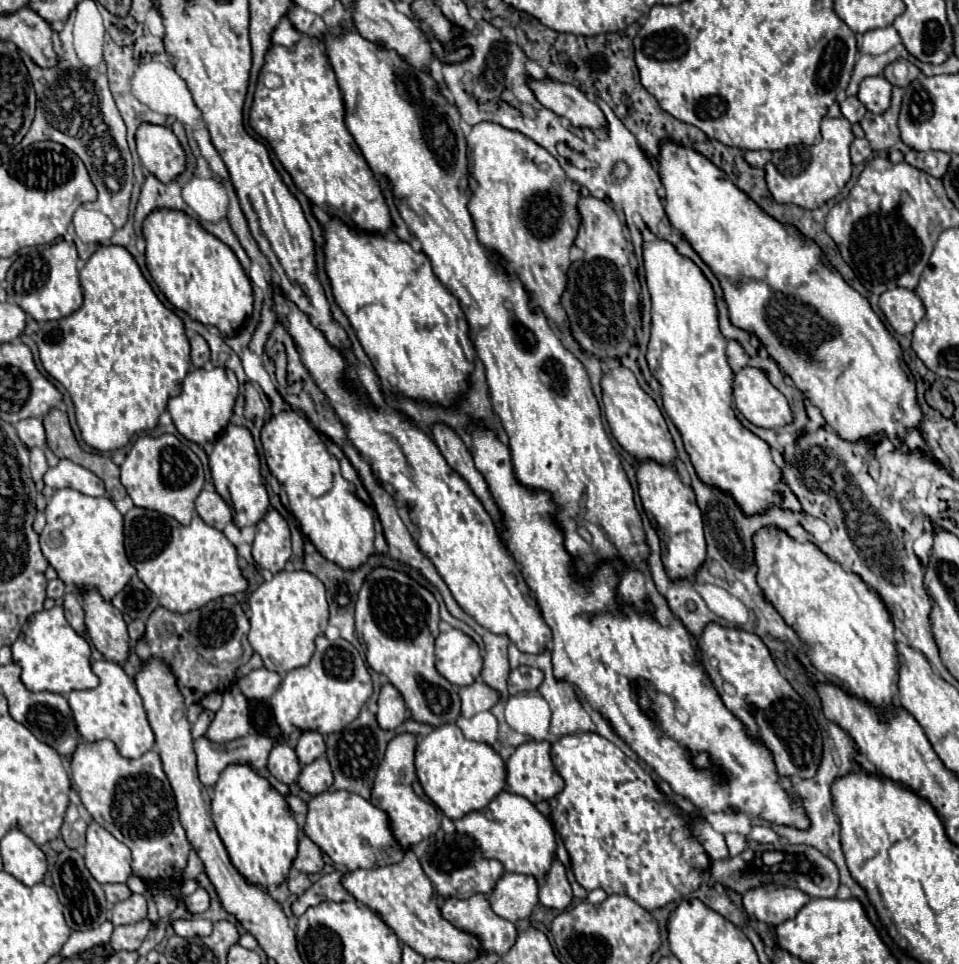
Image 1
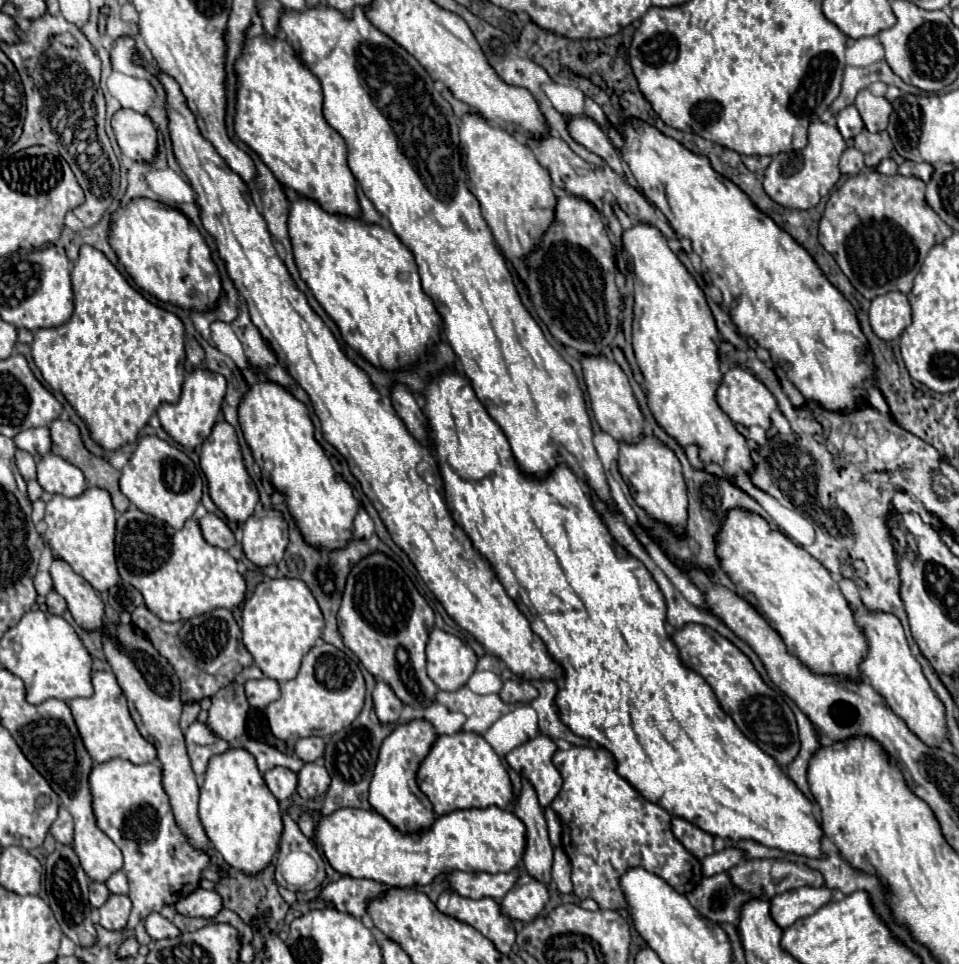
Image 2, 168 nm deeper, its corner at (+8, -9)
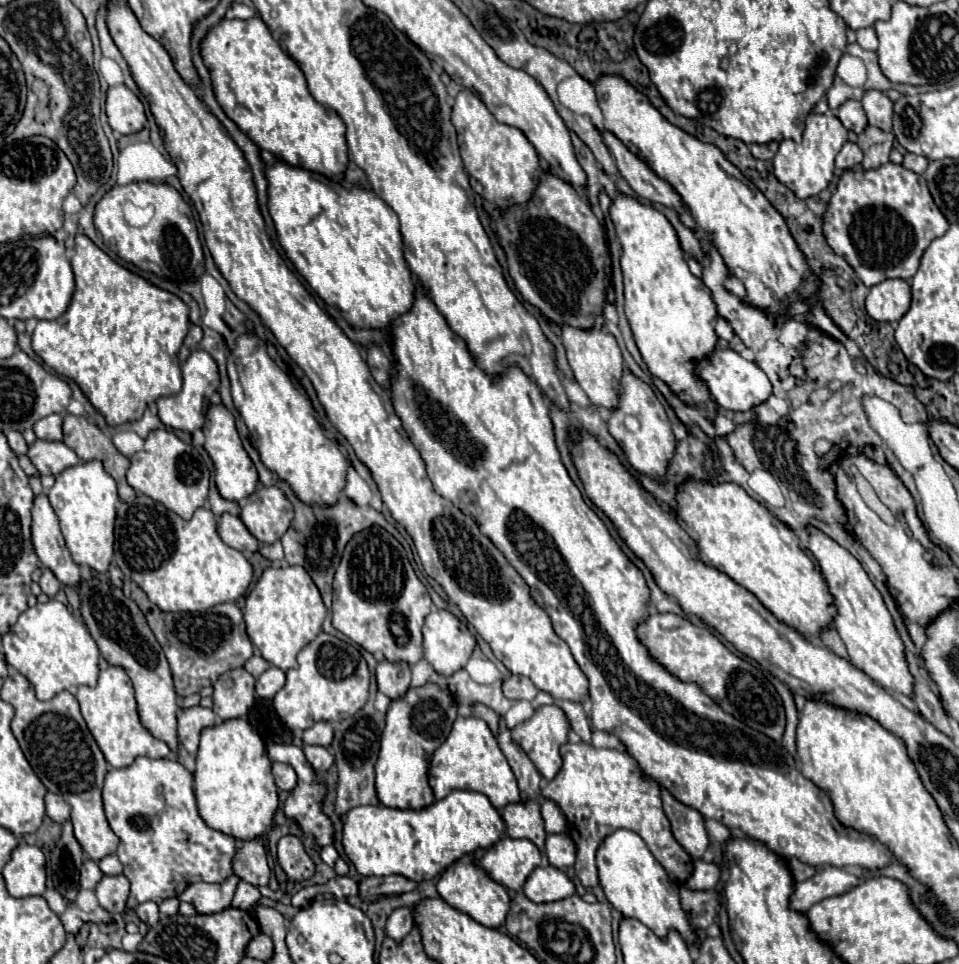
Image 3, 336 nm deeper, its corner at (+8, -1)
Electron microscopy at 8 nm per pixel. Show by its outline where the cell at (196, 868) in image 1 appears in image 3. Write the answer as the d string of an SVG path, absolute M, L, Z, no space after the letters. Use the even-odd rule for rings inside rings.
M262 838L242 842L240 848L236 848L236 860L232 860L232 866L234 874L240 876L240 880L258 888L268 886L272 872L266 862L266 850L262 846Z

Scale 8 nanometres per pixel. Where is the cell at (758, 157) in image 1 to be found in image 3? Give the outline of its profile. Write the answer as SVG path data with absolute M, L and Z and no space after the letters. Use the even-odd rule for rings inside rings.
M752 144L752 146L750 146L750 152L752 152L756 158L770 160L770 158L774 156L774 152L776 152L776 146L772 146L772 144L764 144L764 146L760 146L760 144Z

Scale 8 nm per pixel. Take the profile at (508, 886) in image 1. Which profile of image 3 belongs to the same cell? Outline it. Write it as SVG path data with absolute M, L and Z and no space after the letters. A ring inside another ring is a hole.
M546 864L546 866L538 866L528 880L522 886L524 896L528 896L528 900L542 904L542 902L556 902L562 898L568 898L574 894L574 884L568 880L568 876Z

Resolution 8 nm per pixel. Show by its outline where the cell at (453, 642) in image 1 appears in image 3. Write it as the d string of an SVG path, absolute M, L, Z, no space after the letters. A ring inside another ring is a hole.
M432 610L424 628L424 658L440 676L452 676L462 670L472 656L476 638L448 610Z

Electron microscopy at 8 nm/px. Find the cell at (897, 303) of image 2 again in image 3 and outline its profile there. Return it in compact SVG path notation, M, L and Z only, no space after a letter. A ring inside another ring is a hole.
M884 280L866 296L868 316L876 322L898 322L910 308L910 284L906 280Z

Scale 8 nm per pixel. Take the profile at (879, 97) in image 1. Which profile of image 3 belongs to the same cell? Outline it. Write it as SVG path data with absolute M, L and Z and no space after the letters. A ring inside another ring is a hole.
M866 90L860 102L866 110L870 126L876 126L882 130L892 128L892 100L886 96L886 92Z

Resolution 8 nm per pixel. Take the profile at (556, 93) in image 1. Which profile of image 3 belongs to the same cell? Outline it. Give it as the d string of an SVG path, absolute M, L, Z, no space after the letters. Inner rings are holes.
M600 132L604 138L604 144L608 146L610 154L616 160L618 172L620 176L630 184L630 188L650 200L650 202L658 202L664 204L668 208L674 210L684 210L684 204L680 200L680 196L672 190L672 186L664 180L660 180L638 156L634 156L612 132Z

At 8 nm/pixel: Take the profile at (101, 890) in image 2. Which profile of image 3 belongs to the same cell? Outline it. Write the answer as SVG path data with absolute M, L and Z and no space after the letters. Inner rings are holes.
M86 860L84 866L82 866L82 872L80 872L80 886L82 886L84 890L94 890L96 884L102 880L102 876L104 876L104 874L100 872L98 864L92 862L92 860Z

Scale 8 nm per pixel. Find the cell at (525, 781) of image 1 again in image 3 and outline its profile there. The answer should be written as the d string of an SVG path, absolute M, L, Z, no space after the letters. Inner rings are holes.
M544 706L536 710L534 718L512 730L512 742L522 746L546 780L552 780L562 766L558 750L560 744L566 742L568 730L570 726L562 710L556 706Z

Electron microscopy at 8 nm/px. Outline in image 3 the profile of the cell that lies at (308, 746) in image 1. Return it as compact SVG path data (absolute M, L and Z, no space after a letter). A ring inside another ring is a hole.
M316 722L312 728L304 730L304 744L316 744L316 746L330 746L332 742L332 726L328 722Z

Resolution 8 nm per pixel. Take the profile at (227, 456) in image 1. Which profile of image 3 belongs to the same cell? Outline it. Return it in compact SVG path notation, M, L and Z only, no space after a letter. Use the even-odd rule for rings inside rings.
M210 406L206 412L206 422L202 426L202 432L206 436L204 450L208 452L208 456L214 462L214 480L216 480L220 496L226 500L232 500L232 502L240 502L240 500L248 498L258 486L258 472L256 472L250 456L242 448L242 442L238 438L236 426L234 426L232 412L228 412L224 406Z

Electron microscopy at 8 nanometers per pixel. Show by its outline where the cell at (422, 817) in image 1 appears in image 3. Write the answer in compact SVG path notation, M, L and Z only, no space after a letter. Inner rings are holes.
M436 684L410 688L404 698L390 704L376 760L376 794L384 806L420 810L434 802L434 794L428 784L428 756L432 756L446 740L454 720L456 702L448 690L442 690Z

